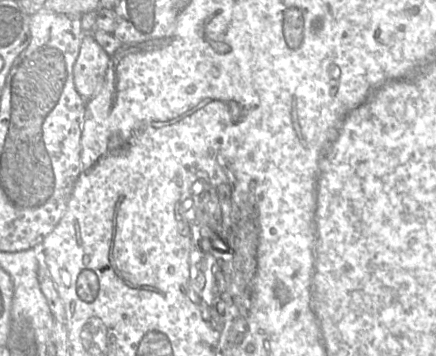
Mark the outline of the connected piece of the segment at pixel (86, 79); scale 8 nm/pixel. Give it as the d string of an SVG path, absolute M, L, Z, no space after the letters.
M86 33L73 67L75 88L86 102L100 92L109 62L110 55L96 42L91 33Z

